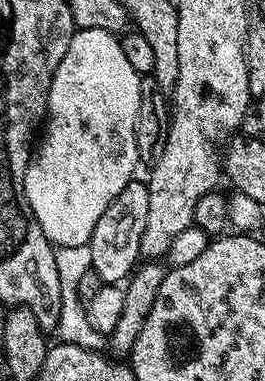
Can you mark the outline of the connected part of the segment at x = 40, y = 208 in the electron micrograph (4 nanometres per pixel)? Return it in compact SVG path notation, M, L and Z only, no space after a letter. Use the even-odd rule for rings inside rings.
M80 27L69 41L69 49L65 49L65 57L61 57L61 65L57 65L57 69L53 73L53 81L47 98L45 126L42 128L42 131L44 130L43 140L40 143L38 140L31 160L27 162L25 177L23 178L23 192L33 217L37 217L37 221L41 225L41 233L45 233L47 240L55 247L90 244L93 229L97 229L97 221L101 221L101 213L105 213L105 209L109 209L113 197L117 197L117 193L121 193L121 189L125 189L125 185L136 174L135 167L140 166L137 141L135 140L135 122L137 121L137 109L141 106L141 76L137 69L133 69L133 66L129 65L129 60L125 57L125 51L122 49L120 40L120 36L114 31Z

